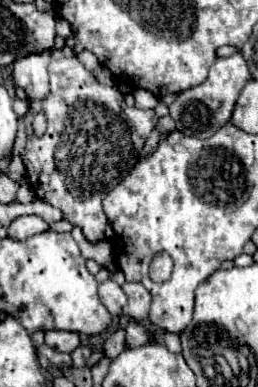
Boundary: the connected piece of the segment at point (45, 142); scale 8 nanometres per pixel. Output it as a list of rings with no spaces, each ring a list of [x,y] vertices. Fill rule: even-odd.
[[[54,49],[48,71],[48,99],[32,101],[24,117],[28,143],[22,157],[28,169],[28,183],[36,197],[58,207],[62,217],[80,227],[90,243],[98,243],[104,239],[104,229],[108,225],[102,201],[134,167],[158,117],[154,109],[128,107],[124,95],[116,87],[100,85],[76,55],[66,57],[62,51]],[[36,113],[48,117],[48,127],[42,137],[36,137],[32,131],[32,117]]]

